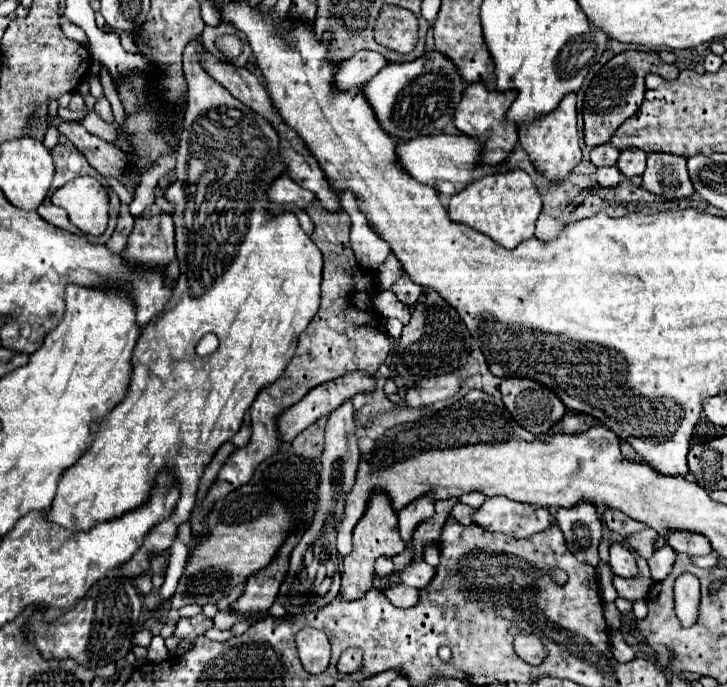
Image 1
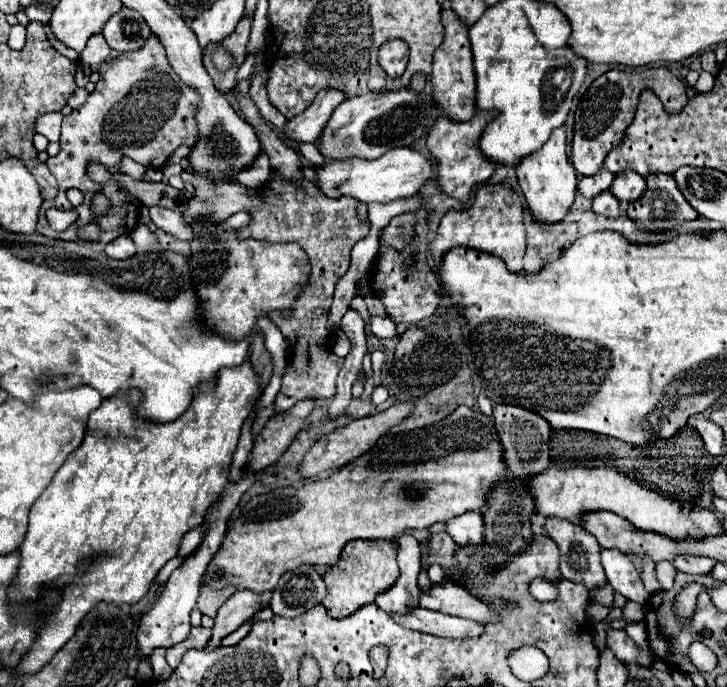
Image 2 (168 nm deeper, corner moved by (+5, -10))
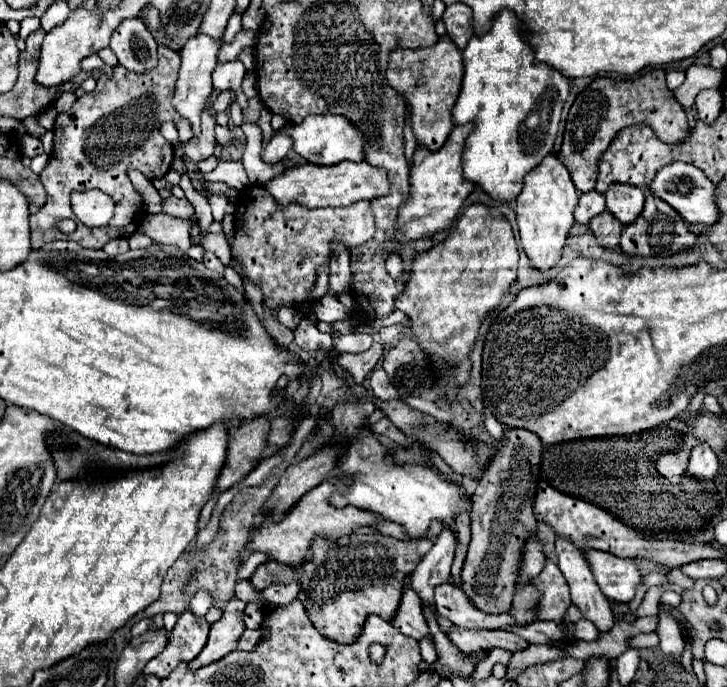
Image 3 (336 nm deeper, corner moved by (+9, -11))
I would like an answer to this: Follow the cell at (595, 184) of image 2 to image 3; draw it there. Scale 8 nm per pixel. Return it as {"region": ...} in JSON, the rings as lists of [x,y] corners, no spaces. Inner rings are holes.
{"region":[[[589,190],[587,194],[583,192],[579,196],[579,204],[575,208],[575,220],[581,224],[587,224],[593,216],[601,214],[605,210],[605,196],[599,194],[597,190]]]}

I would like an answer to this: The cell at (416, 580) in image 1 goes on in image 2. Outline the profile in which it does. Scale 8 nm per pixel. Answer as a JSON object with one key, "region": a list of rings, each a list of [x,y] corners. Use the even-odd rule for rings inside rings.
{"region":[[[447,581],[445,585],[435,585],[429,593],[421,593],[421,607],[457,615],[463,619],[473,619],[477,623],[499,623],[501,617],[493,615],[491,607],[469,595],[463,587]]]}

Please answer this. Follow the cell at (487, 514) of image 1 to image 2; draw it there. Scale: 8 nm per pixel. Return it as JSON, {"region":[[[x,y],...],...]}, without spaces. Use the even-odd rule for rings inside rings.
{"region":[[[479,511],[457,515],[447,521],[447,533],[453,537],[457,547],[479,545],[483,539],[483,515]]]}

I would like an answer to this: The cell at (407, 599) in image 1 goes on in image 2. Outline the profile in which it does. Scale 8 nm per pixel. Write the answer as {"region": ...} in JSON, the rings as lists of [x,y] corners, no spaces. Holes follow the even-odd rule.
{"region":[[[423,607],[411,609],[407,615],[391,615],[393,621],[407,629],[415,629],[421,633],[429,633],[435,637],[447,637],[447,639],[471,639],[485,633],[485,627],[481,623],[445,615],[439,611],[429,611]]]}

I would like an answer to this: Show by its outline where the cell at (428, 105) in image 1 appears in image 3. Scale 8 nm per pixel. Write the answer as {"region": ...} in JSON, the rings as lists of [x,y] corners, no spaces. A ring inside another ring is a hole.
{"region":[[[319,114],[319,116],[307,116],[301,124],[287,128],[289,136],[295,140],[295,152],[303,156],[307,162],[319,164],[319,166],[333,166],[343,160],[361,162],[365,160],[365,144],[367,138],[355,126],[349,118],[337,116],[337,114]]]}

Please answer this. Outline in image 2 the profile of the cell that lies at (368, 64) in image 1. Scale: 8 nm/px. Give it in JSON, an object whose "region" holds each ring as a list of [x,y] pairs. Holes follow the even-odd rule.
{"region":[[[325,89],[319,91],[313,103],[295,119],[289,119],[283,133],[287,139],[297,143],[315,143],[333,113],[333,109],[345,101],[343,91],[339,89]]]}

